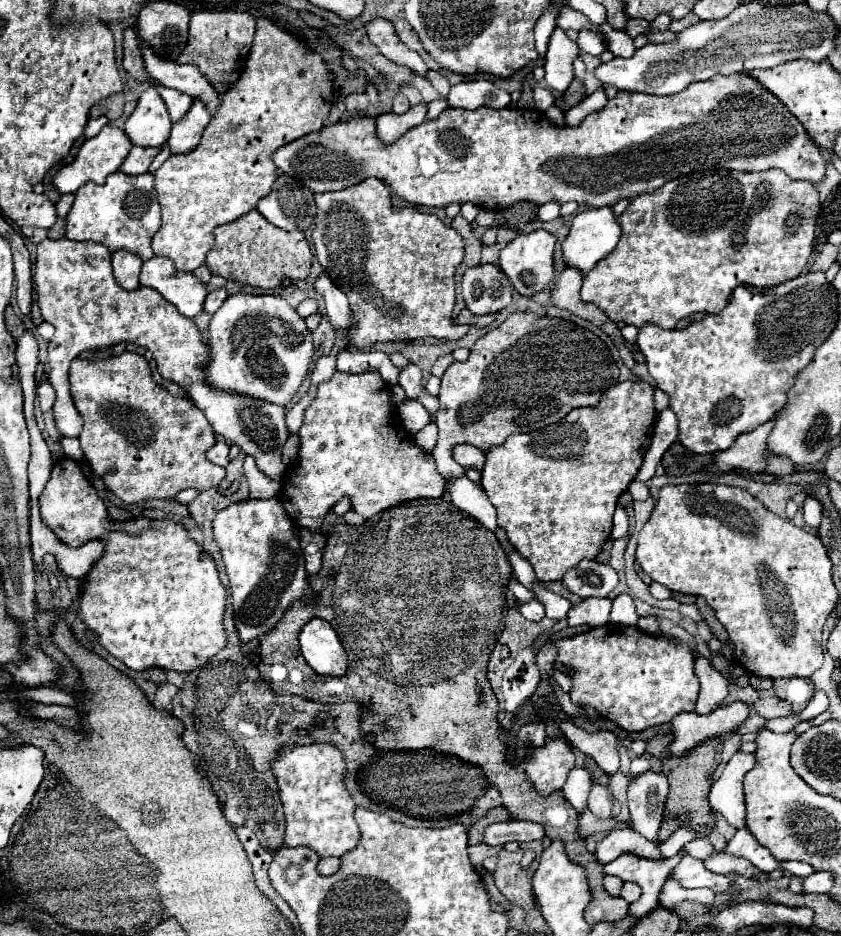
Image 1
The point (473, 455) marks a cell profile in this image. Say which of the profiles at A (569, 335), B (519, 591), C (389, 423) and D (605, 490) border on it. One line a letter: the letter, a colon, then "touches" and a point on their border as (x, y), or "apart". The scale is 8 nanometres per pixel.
A: touches (462, 443)
B: apart
C: apart
D: touches (484, 460)

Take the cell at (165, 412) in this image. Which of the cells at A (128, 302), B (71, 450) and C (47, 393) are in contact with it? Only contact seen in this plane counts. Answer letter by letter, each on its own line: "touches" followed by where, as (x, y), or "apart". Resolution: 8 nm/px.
A: touches (72, 399)
B: touches (81, 449)
C: apart

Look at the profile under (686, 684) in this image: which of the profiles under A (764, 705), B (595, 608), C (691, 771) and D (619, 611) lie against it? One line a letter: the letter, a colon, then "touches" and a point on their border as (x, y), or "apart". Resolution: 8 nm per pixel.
A: apart
B: touches (600, 625)
C: apart
D: touches (622, 625)

